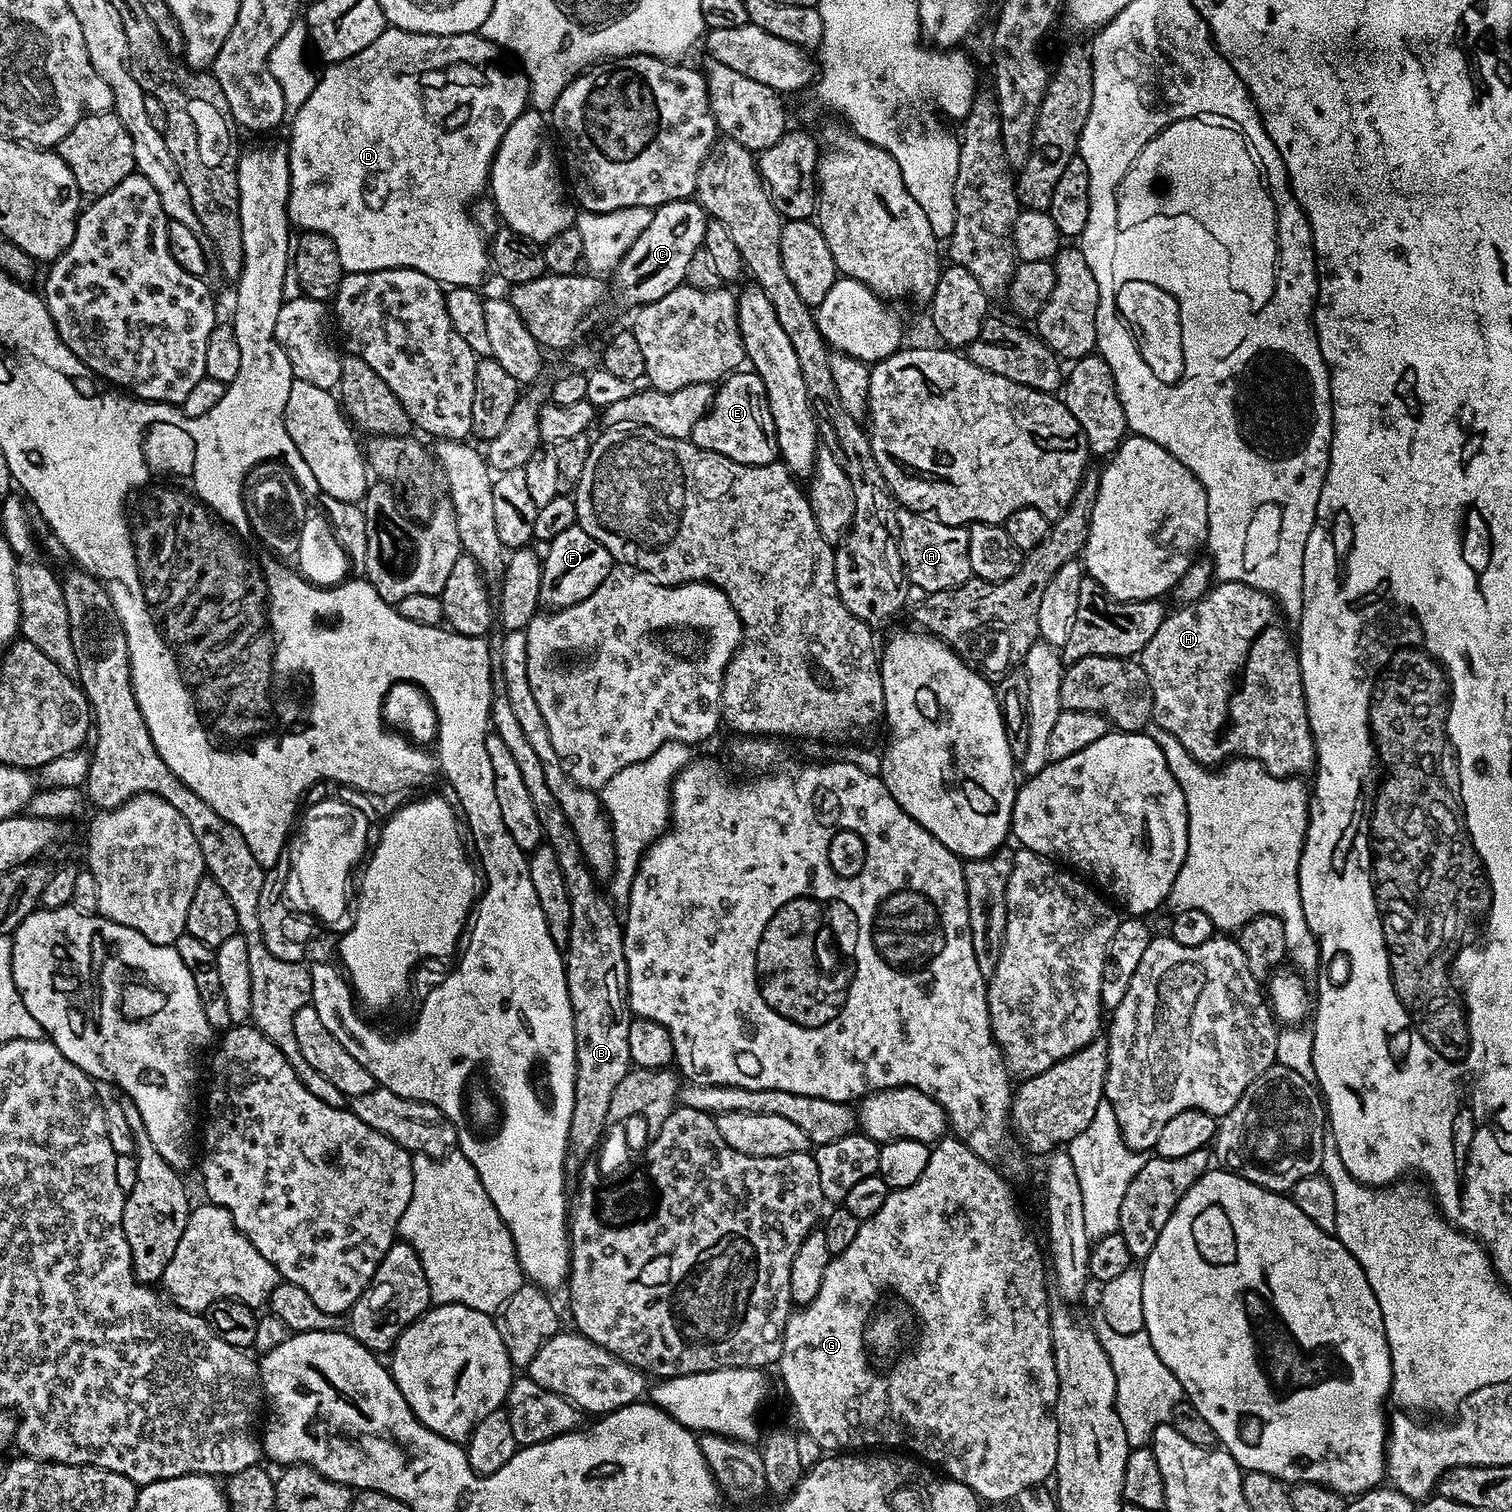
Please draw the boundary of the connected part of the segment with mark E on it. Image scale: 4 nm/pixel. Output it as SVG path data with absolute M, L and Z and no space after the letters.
M737 370L719 381L708 414L696 423L690 439L702 450L722 454L739 464L762 466L777 463L778 442L774 418L770 418L766 386L762 386L762 378L757 372Z

